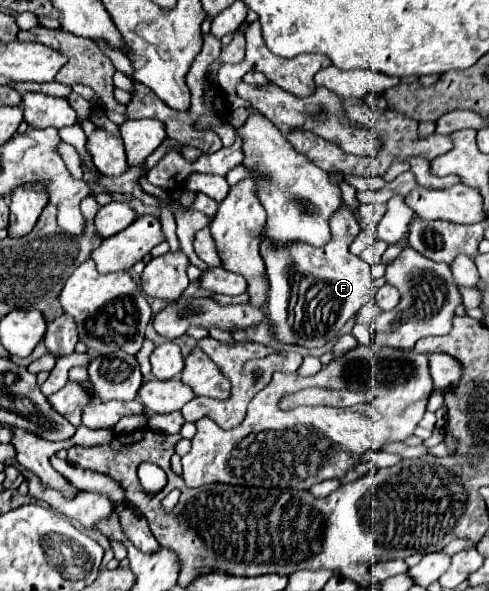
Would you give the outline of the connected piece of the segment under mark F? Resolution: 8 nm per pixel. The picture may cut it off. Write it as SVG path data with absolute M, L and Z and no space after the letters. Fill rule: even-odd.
M346 205L330 219L330 229L332 241L320 249L310 245L286 245L286 249L274 249L262 235L260 253L264 255L270 283L270 333L282 345L300 345L306 349L324 347L334 341L342 325L376 295L368 263L348 251L360 227ZM308 277L312 277L314 283L308 285Z

